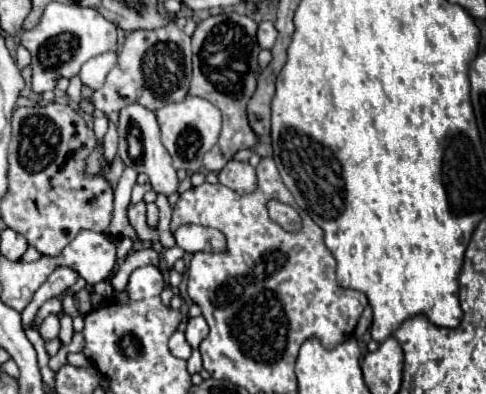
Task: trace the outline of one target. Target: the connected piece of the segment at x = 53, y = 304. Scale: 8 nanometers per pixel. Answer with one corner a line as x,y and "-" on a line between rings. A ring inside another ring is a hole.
53,297
53,299
49,299
49,301
45,301
43,303
43,307
39,309
39,313
37,313
37,317
35,317
35,321
43,321
47,315
51,315
51,313
57,313
59,311
59,299
57,297

